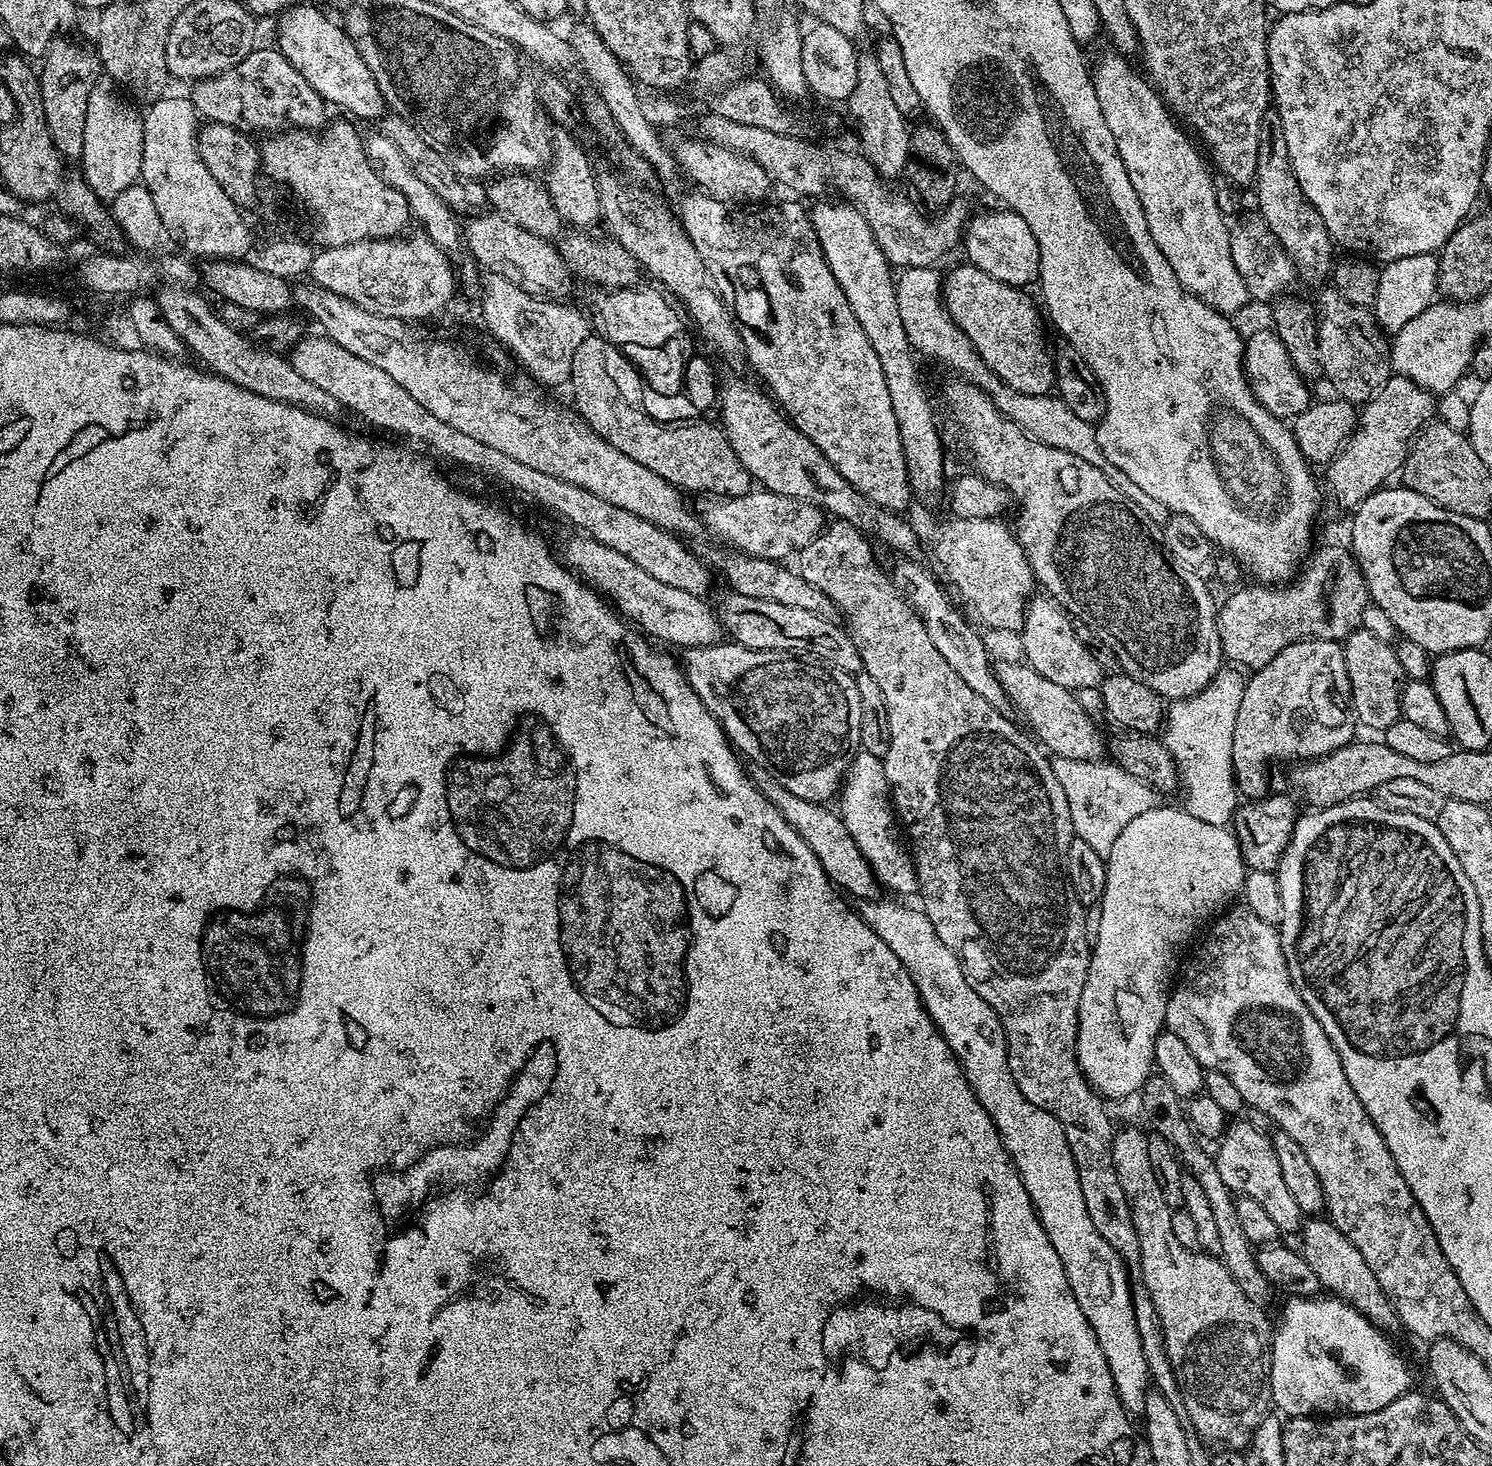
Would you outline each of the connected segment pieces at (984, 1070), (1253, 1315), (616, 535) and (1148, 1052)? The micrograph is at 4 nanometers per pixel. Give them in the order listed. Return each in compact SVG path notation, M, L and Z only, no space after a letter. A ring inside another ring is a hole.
M872 898L865 903L868 905L862 908L864 920L906 966L924 1009L946 1038L974 1094L990 1114L1026 1186L1026 1194L1030 1194L1038 1218L1050 1242L1054 1242L1058 1258L1062 1258L1070 1290L1074 1290L1074 1298L1082 1306L1082 1314L1086 1314L1086 1322L1090 1322L1102 1354L1106 1354L1118 1398L1129 1413L1143 1413L1152 1375L1142 1352L1142 1338L1138 1338L1138 1322L1134 1322L1133 1285L1128 1284L1126 1261L1098 1234L1094 1222L1090 1222L1090 1214L1086 1214L1074 1154L1070 1154L1058 1118L1028 1102L1022 1090L1018 1090L1010 1074L1006 1038L996 1012L974 994L974 986L966 982L960 960L938 938L938 930L934 930L927 914L919 907L907 908L904 902L879 904L878 901Z
M1143 1127L1140 1128L1124 1128L1115 1133L1112 1138L1112 1149L1114 1150L1114 1166L1118 1170L1118 1182L1122 1182L1122 1190L1126 1194L1126 1202L1130 1206L1130 1218L1134 1222L1134 1230L1138 1234L1138 1250L1140 1251L1140 1258L1138 1261L1138 1267L1140 1267L1140 1276L1142 1279L1142 1286L1143 1288L1150 1294L1150 1298L1154 1302L1154 1310L1158 1310L1158 1318L1162 1322L1162 1334L1164 1335L1164 1345L1166 1346L1166 1354L1170 1358L1170 1366L1174 1370L1174 1378L1178 1382L1178 1390L1182 1394L1182 1402L1186 1406L1186 1414L1188 1415L1187 1423L1190 1425L1191 1431L1198 1433L1201 1440L1207 1442L1209 1445L1212 1444L1220 1444L1216 1445L1219 1446L1221 1449L1224 1450L1244 1450L1247 1449L1249 1442L1252 1440L1252 1435L1254 1434L1254 1430L1256 1427L1264 1421L1264 1417L1269 1415L1270 1412L1270 1393L1268 1391L1268 1365L1270 1363L1270 1344L1269 1341L1266 1339L1266 1332L1264 1336L1264 1320L1260 1317L1261 1309L1257 1307L1257 1305L1252 1304L1250 1302L1250 1298L1246 1298L1246 1294L1240 1287L1238 1287L1238 1282L1234 1282L1230 1278L1230 1274L1224 1269L1223 1263L1215 1255L1212 1254L1205 1254L1203 1251L1200 1250L1193 1250L1187 1248L1186 1246L1180 1245L1178 1243L1178 1238L1174 1238L1174 1226L1172 1225L1172 1214L1173 1208L1168 1205L1166 1202L1166 1197L1162 1195L1162 1186L1158 1186L1158 1182L1154 1178L1154 1166L1150 1166L1150 1154L1148 1153L1148 1132L1145 1131Z
M305 335L292 348L290 359L294 370L298 370L302 378L310 378L310 382L314 382L321 390L326 390L326 394L330 394L330 398L337 400L345 409L357 412L366 423L398 432L402 436L410 436L472 472L493 476L494 479L525 492L544 507L569 520L576 527L573 529L630 558L658 582L669 583L670 586L695 596L705 597L708 594L712 575L709 567L694 550L688 550L675 533L664 531L628 510L603 501L598 498L598 494L582 490L582 486L573 486L570 482L562 482L562 478L553 478L551 474L542 474L542 470L533 470L531 466L518 462L518 458L510 458L510 454L502 454L502 450L494 450L494 446L486 446L486 442L478 442L478 438L462 434L462 430L454 430L454 426L434 418L434 414L430 414L426 406L420 405L408 391L402 390L402 386L398 386L398 382L394 382L394 378L390 378L386 370L365 362L358 358L358 354L350 354L350 350L338 346L338 342L328 339L327 335Z
M1152 807L1144 814L1132 818L1122 829L1122 834L1114 841L1108 856L1106 857L1107 872L1105 874L1104 896L1098 903L1100 910L1100 925L1094 928L1094 943L1092 944L1092 961L1086 978L1086 986L1082 990L1082 1002L1080 1003L1080 1021L1078 1022L1078 1042L1076 1043L1076 1057L1080 1063L1080 1069L1089 1084L1109 1101L1120 1100L1123 1096L1135 1097L1144 1087L1149 1076L1153 1075L1156 1058L1154 1056L1154 1044L1158 1034L1165 1031L1166 1006L1170 995L1170 985L1177 979L1180 964L1180 951L1188 944L1188 939L1199 930L1203 929L1217 914L1223 913L1233 903L1232 900L1244 891L1244 878L1246 869L1244 859L1240 853L1240 840L1232 837L1227 827L1210 825L1196 818L1183 807L1161 808Z

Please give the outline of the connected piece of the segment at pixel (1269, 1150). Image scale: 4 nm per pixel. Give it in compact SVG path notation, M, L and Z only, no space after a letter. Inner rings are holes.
M1236 1118L1225 1127L1218 1147L1220 1149L1215 1149L1214 1152L1218 1174L1222 1174L1222 1182L1230 1186L1233 1194L1253 1199L1259 1206L1264 1206L1271 1221L1281 1233L1299 1233L1302 1227L1302 1213L1282 1178L1282 1169L1278 1167L1278 1154L1274 1154L1271 1135L1265 1130L1256 1129L1246 1119Z

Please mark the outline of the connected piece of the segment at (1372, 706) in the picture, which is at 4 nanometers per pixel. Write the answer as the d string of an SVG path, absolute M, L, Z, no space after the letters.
M1361 626L1343 640L1346 674L1350 678L1350 707L1355 719L1360 720L1376 734L1394 726L1400 715L1400 689L1405 679L1402 666L1398 666L1398 654L1391 643L1375 636L1368 626Z

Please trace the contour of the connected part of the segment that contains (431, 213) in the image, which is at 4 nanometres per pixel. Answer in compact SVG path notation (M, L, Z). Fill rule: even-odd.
M373 130L372 133L367 133L365 137L365 148L369 160L376 165L376 169L383 180L394 186L395 189L407 198L409 215L415 221L417 219L421 223L419 224L421 229L427 233L429 238L434 241L437 246L443 248L443 250L450 254L455 253L454 250L459 247L462 248L464 244L463 229L459 217L455 214L455 211L445 203L440 195L435 194L434 190L426 185L426 182L422 181L422 178L418 178L398 146L395 146L394 142L386 138L384 133Z

